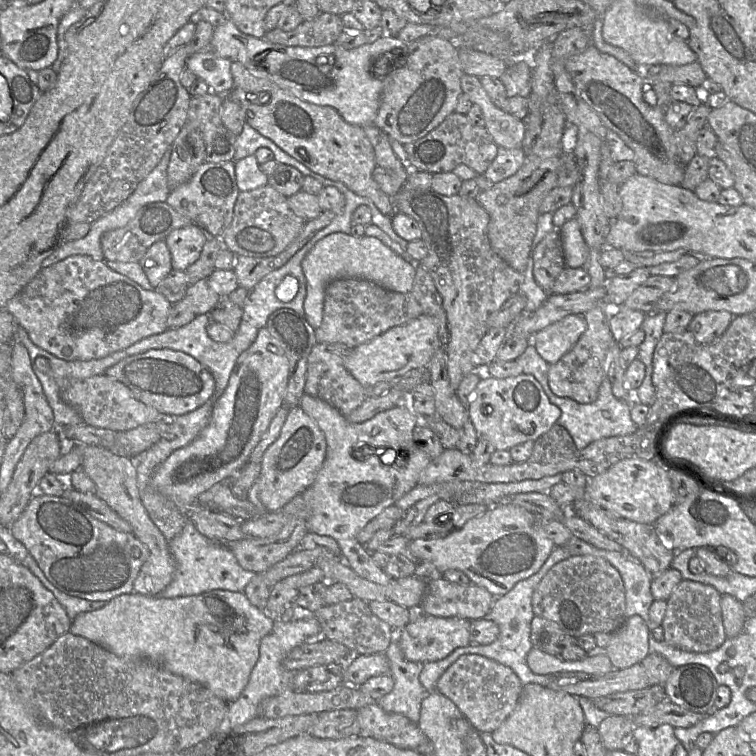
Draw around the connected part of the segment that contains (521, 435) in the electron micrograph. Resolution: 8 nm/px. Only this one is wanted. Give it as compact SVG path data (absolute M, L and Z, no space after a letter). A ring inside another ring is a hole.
M521 373L508 378L483 378L469 395L468 417L478 437L489 440L496 450L510 448L527 441L535 441L557 424L561 410L552 404L541 384L531 374Z

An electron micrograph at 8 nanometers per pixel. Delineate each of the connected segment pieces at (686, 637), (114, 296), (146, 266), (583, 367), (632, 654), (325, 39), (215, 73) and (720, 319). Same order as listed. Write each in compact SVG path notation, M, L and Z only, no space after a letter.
M682 580L667 600L665 617L661 624L665 643L681 650L708 653L720 648L728 639L723 625L722 594L702 582Z
M87 255L65 258L42 267L37 275L6 306L31 342L62 360L93 360L124 350L138 341L169 329L172 304L158 291L146 290L130 278L111 270L104 261Z
M166 240L154 243L139 261L150 283L156 288L172 271L172 258Z
M598 304L584 313L587 329L577 343L556 363L549 366L548 382L551 391L559 396L571 398L581 404L593 403L599 387L606 378L604 363L609 348L615 342L609 326L611 304Z
M638 615L627 618L612 634L604 653L615 670L626 669L641 662L649 653L650 630Z
M320 12L310 20L304 20L292 31L283 31L278 27L268 31L265 39L285 46L320 47L336 44L344 30L340 16Z
M210 50L194 53L186 61L186 69L194 73L198 79L205 81L209 85L211 92L219 95L228 94L233 87L231 65L231 60L220 58Z
M706 311L693 316L688 329L697 342L709 344L721 337L735 316L727 311Z

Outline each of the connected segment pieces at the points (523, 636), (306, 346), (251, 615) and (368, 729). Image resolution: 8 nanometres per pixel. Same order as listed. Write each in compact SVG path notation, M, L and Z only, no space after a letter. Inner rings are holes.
M557 546L553 549L541 569L525 580L521 580L505 595L496 597L493 607L488 614L488 618L495 622L499 628L498 638L488 645L470 644L458 648L447 657L434 662L424 663L420 672L419 680L427 692L435 691L437 681L446 669L462 655L480 655L494 660L504 666L509 667L517 675L522 685L538 684L548 688L554 675L537 675L533 673L527 665L527 655L533 648L531 643L531 621L535 614L532 608L532 596L545 574L557 563L570 557L570 553L565 546Z
M288 308L273 312L268 318L267 327L284 344L289 358L285 404L289 407L298 406L305 394L308 357L318 343L316 329L306 317Z
M212 590L198 595L163 598L135 591L109 600L102 608L78 614L70 631L123 658L145 658L167 671L207 687L220 699L231 703L246 687L259 659L261 640L273 628L274 620L266 610L252 605L243 592Z
M378 703L357 710L360 735L387 742L401 749L414 750L430 742L417 723L406 716L384 711Z

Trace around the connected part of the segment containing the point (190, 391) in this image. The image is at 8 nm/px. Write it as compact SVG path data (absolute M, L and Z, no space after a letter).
M151 349L128 356L109 367L104 375L123 383L137 400L169 416L192 412L215 395L211 372L190 355L171 349Z

